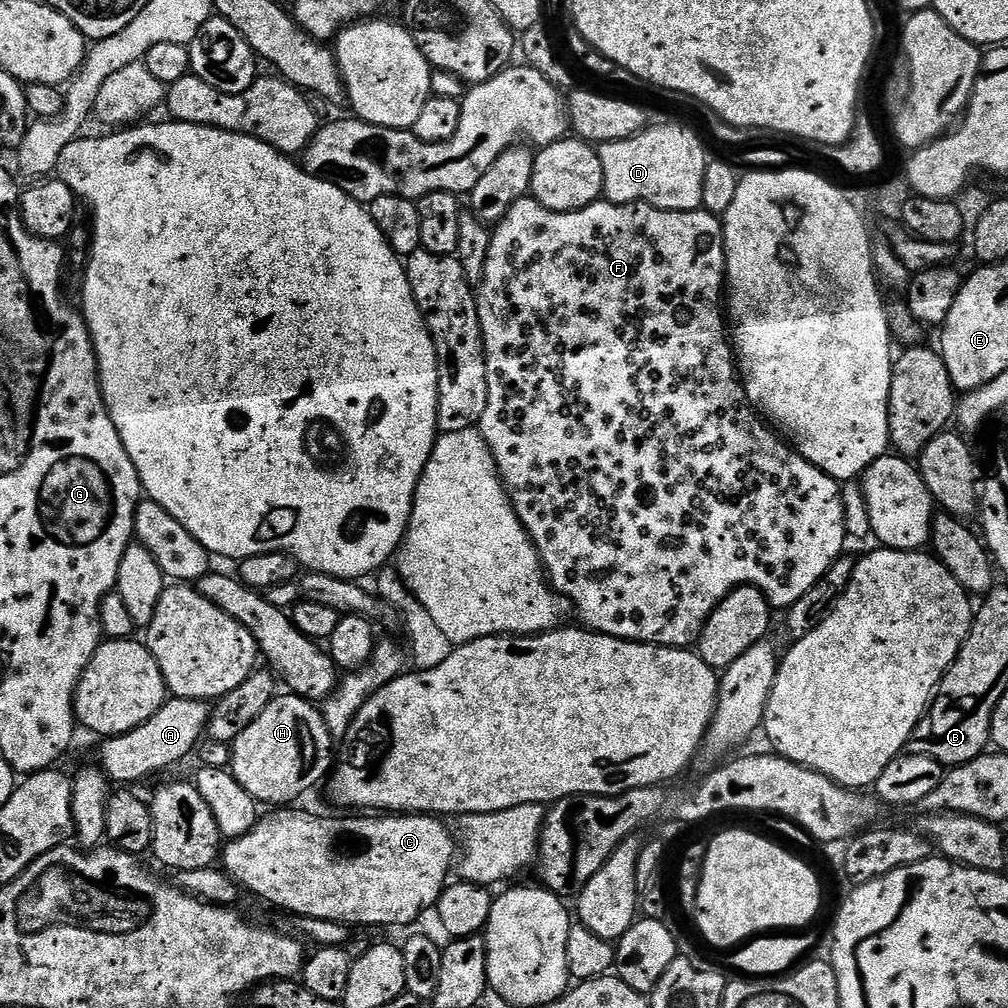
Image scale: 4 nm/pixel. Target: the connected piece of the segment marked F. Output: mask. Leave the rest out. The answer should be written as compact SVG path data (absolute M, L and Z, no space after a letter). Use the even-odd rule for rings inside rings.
M527 195L518 202L514 202L514 206L510 206L510 210L502 217L500 223L495 225L492 232L490 254L486 258L486 270L476 292L476 309L482 326L484 357L488 371L488 405L486 414L482 414L478 427L484 435L485 442L490 446L500 480L512 500L522 526L527 530L528 537L532 539L532 545L538 550L540 563L544 565L552 587L558 595L570 602L575 615L576 612L580 615L579 623L585 629L601 632L603 636L616 636L620 640L635 640L642 644L658 644L666 648L688 648L697 643L708 616L719 606L721 600L726 599L735 588L745 586L759 588L767 596L768 603L773 609L787 610L794 602L798 602L798 598L802 598L802 594L806 594L806 590L810 590L824 578L833 562L840 559L845 551L844 540L849 539L844 521L844 493L841 481L830 478L825 472L818 470L818 466L806 462L806 458L799 456L771 427L764 428L765 421L757 415L748 402L748 396L744 393L744 385L738 379L738 369L734 363L730 336L726 331L726 316L722 311L722 297L726 292L725 266L724 225L721 217L712 216L703 210L667 212L639 202L635 204L597 202L577 212L555 212L546 210L546 206L542 206L532 199L531 195Z

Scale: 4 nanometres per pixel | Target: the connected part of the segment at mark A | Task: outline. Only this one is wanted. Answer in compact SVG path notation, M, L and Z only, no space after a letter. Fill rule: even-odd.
M168 698L160 709L142 726L130 730L121 736L103 741L100 748L99 767L109 781L120 786L136 786L139 780L152 776L155 772L164 772L175 766L179 760L197 751L202 737L208 731L210 708L203 700L190 698Z

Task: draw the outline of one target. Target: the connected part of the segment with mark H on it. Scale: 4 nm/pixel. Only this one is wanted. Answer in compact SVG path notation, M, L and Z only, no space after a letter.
M291 694L277 695L266 710L232 741L232 777L256 799L257 805L292 806L334 767L334 739L324 721L323 711L313 701Z

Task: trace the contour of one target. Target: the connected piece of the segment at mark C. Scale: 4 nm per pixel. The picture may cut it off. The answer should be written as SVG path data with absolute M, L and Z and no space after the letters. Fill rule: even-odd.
M272 810L269 816L261 815L259 819L257 819L255 826L251 828L251 830L244 835L242 838L238 838L237 840L227 841L223 845L222 848L222 868L223 871L228 873L228 877L230 877L237 886L241 889L244 888L248 892L253 892L254 895L257 896L260 900L265 900L268 904L273 904L276 908L285 908L288 911L288 914L292 916L305 916L306 918L320 918L322 920L333 920L334 922L338 922L339 924L347 924L349 926L357 926L356 924L361 924L364 928L392 928L395 924L412 924L416 919L419 918L420 915L423 914L424 911L435 909L436 904L440 901L440 895L443 894L446 885L449 883L450 877L448 877L448 871L453 871L454 861L458 856L458 844L454 839L454 832L447 828L445 821L443 819L437 818L431 814L360 814L357 820L327 820L324 816L311 816L308 812L292 812L296 810ZM340 852L364 852L364 856L356 856L356 860L352 860L352 856L340 856Z

